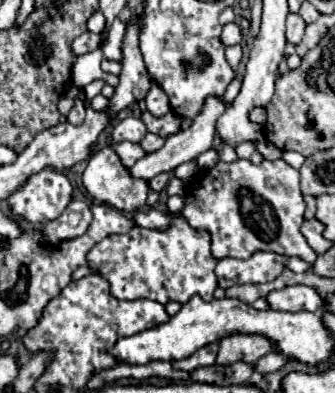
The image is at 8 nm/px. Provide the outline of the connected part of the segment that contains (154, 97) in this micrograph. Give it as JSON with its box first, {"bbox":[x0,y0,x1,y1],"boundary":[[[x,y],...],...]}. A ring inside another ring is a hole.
{"bbox":[146,80,170,116],"boundary":[[[152,80],[152,90],[146,96],[146,106],[148,106],[148,112],[154,114],[154,116],[162,116],[162,114],[170,112],[168,96],[166,96],[166,92],[154,80]]]}

